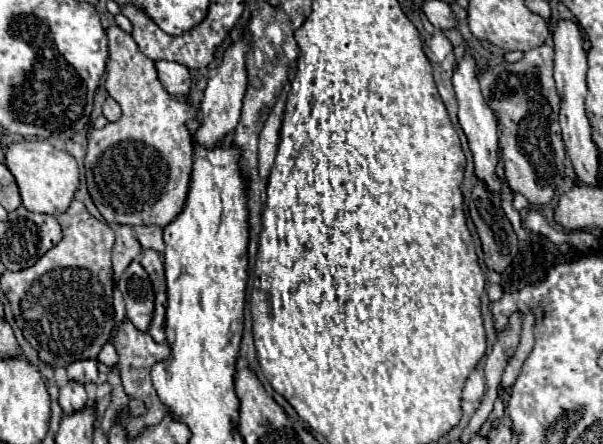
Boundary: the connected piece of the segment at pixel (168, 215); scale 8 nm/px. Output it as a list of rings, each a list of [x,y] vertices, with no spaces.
[[[119,26],[107,28],[109,38],[109,70],[105,88],[111,98],[115,98],[123,110],[123,116],[119,122],[109,122],[101,130],[93,130],[89,134],[87,144],[87,156],[85,156],[85,178],[89,194],[101,212],[101,216],[107,220],[107,224],[155,224],[165,228],[169,222],[173,222],[179,212],[185,206],[187,194],[189,194],[189,182],[191,182],[191,168],[193,168],[193,138],[189,130],[185,128],[185,122],[197,116],[197,110],[181,102],[179,98],[171,98],[163,84],[157,78],[155,60],[147,58],[135,40],[123,32]]]

